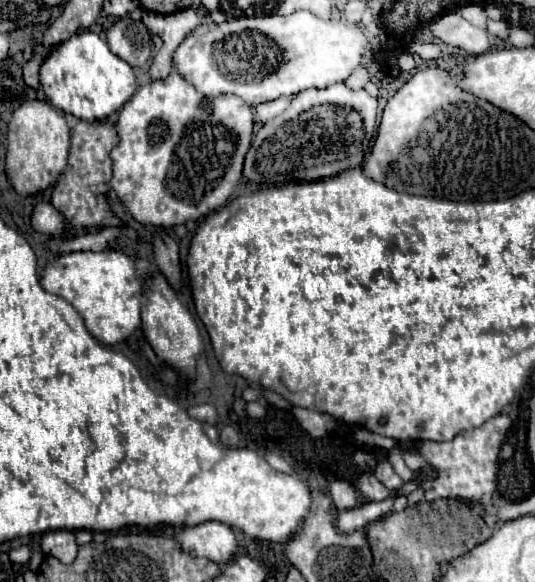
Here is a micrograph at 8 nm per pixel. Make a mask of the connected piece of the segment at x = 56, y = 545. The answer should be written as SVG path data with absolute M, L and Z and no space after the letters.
M54 530L54 532L46 532L42 536L42 552L48 556L58 558L62 564L72 564L76 558L76 540L74 540L74 532L68 530Z

